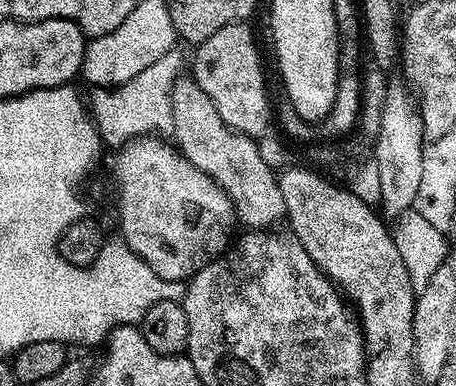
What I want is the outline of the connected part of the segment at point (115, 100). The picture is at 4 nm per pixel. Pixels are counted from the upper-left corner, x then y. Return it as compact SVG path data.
M172 50L152 62L148 70L136 74L132 82L124 82L119 88L94 88L88 96L88 108L103 145L121 146L136 136L173 133L172 90L183 72L182 56L178 50Z

